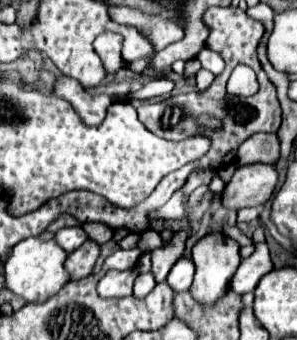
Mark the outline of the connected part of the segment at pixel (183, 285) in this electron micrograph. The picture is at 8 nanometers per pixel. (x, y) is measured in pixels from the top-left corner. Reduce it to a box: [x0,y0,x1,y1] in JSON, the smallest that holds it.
[167,257,195,293]

